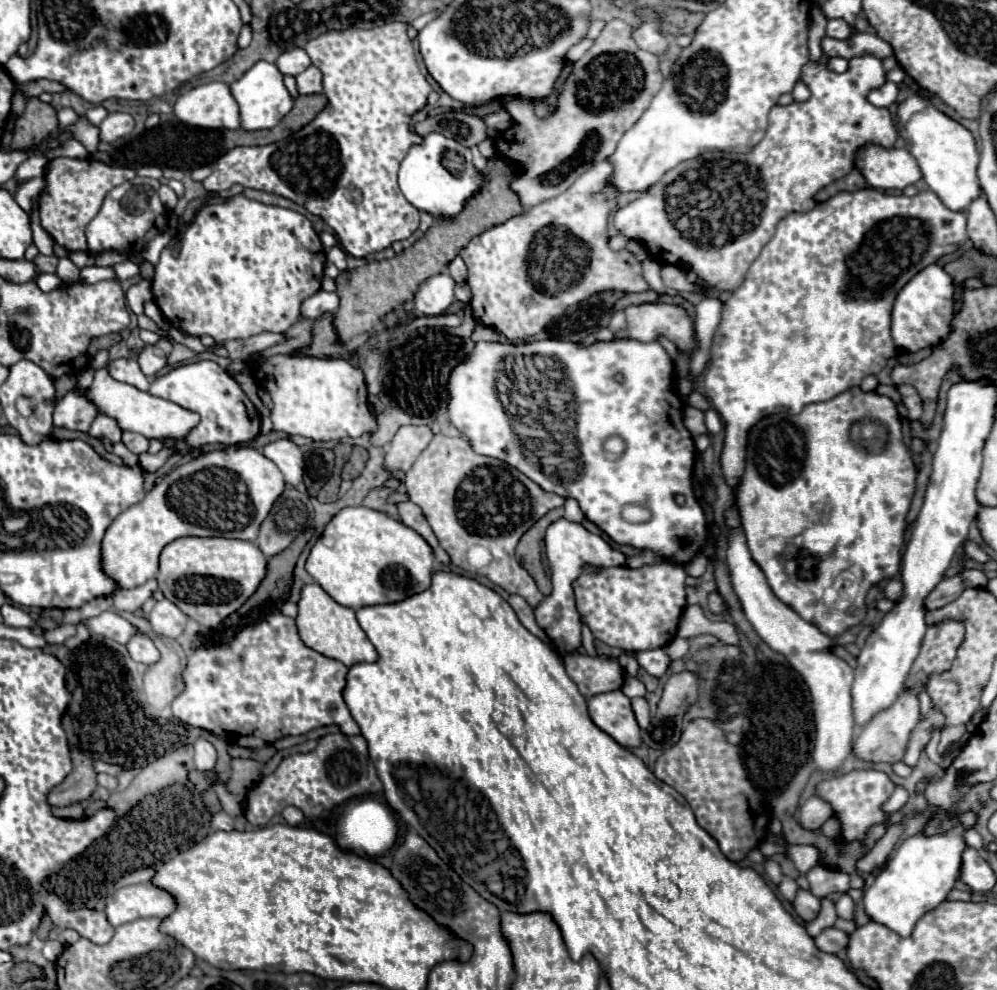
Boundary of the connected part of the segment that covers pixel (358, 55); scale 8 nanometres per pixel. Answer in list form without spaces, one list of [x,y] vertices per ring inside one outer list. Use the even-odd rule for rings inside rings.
[[[385,23],[381,27],[373,27],[373,29],[347,29],[347,31],[329,31],[317,39],[313,39],[313,43],[307,43],[305,45],[305,51],[307,55],[311,57],[311,63],[315,67],[321,69],[323,73],[323,91],[329,99],[329,105],[309,123],[305,125],[303,129],[295,131],[291,137],[283,139],[283,141],[277,141],[277,143],[271,143],[271,145],[265,145],[265,147],[235,147],[231,149],[229,153],[225,153],[217,165],[215,165],[215,171],[203,181],[203,187],[205,191],[223,191],[223,189],[229,189],[231,185],[239,183],[243,187],[251,187],[251,189],[261,189],[261,191],[267,191],[267,193],[275,193],[275,195],[281,195],[281,197],[287,197],[291,201],[295,201],[297,205],[303,205],[309,213],[313,215],[319,215],[339,237],[343,249],[353,255],[353,257],[367,257],[371,253],[377,253],[377,251],[383,251],[387,247],[391,247],[391,243],[395,241],[403,241],[403,239],[409,239],[415,229],[419,227],[419,211],[403,197],[403,193],[399,191],[399,183],[397,183],[397,173],[399,173],[399,165],[401,161],[405,159],[407,151],[413,147],[413,145],[419,145],[423,143],[423,139],[411,129],[411,117],[415,111],[423,109],[425,103],[427,103],[427,95],[431,93],[431,85],[427,83],[427,79],[423,77],[423,73],[419,71],[419,65],[417,65],[417,59],[415,59],[415,51],[411,47],[411,39],[407,37],[407,25],[405,23]]]

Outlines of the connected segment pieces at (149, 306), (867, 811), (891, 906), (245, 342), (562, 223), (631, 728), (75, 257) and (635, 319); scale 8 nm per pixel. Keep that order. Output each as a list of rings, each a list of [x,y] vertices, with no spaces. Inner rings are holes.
[[[148,301],[144,305],[144,314],[146,314],[149,318],[151,318],[159,329],[168,329],[169,323],[167,320],[161,315],[159,308],[155,305],[154,301]]]
[[[853,769],[847,775],[831,777],[821,783],[817,783],[817,797],[827,801],[833,809],[833,817],[841,823],[841,841],[843,843],[853,843],[865,839],[867,831],[873,825],[885,825],[887,823],[887,813],[881,809],[883,803],[891,797],[895,791],[895,783],[887,777],[883,771],[875,769]]]
[[[967,811],[967,813],[961,813],[961,815],[957,817],[957,823],[955,823],[949,831],[945,831],[945,833],[935,833],[935,835],[917,833],[917,835],[905,839],[903,845],[893,853],[893,857],[891,857],[891,861],[887,863],[887,867],[875,877],[875,883],[865,891],[863,903],[865,903],[865,911],[867,911],[867,915],[871,917],[871,921],[883,923],[883,925],[887,925],[889,929],[897,931],[897,933],[903,935],[903,937],[911,935],[915,923],[917,923],[927,911],[935,909],[941,901],[945,901],[947,895],[949,895],[949,891],[953,889],[955,881],[959,879],[959,875],[961,875],[961,863],[963,863],[963,861],[961,861],[961,855],[963,855],[963,851],[967,849],[963,835],[965,835],[967,829],[975,827],[975,823],[977,823],[977,813],[975,813],[975,811]]]
[[[261,333],[261,335],[249,337],[249,339],[233,339],[233,341],[229,341],[227,351],[229,351],[231,363],[227,365],[227,371],[231,375],[241,373],[241,363],[245,363],[245,359],[251,353],[269,349],[269,347],[273,347],[277,343],[283,343],[283,341],[287,341],[285,333]]]
[[[609,161],[593,165],[563,195],[543,201],[527,209],[523,215],[517,215],[507,223],[471,239],[471,243],[463,249],[461,257],[469,269],[467,283],[473,293],[471,307],[475,319],[491,329],[497,329],[513,343],[515,339],[527,339],[537,335],[553,317],[559,317],[568,307],[579,305],[583,299],[595,293],[611,289],[623,293],[643,293],[651,289],[643,277],[641,263],[627,251],[613,253],[607,245],[609,215],[617,207],[619,197],[619,191],[615,191],[615,185],[611,183],[611,171],[613,167]],[[545,251],[547,261],[529,261],[529,255],[541,257],[541,253]]]
[[[621,691],[595,695],[587,701],[587,705],[593,723],[621,747],[635,749],[641,745],[641,729],[631,709],[631,701]]]
[[[77,251],[77,253],[69,253],[69,259],[79,267],[79,269],[83,269],[83,267],[89,267],[89,265],[93,265],[95,263],[95,255],[91,255],[91,253],[87,253],[87,251]]]
[[[643,303],[625,309],[629,337],[637,341],[655,341],[659,333],[671,339],[681,351],[693,349],[693,323],[677,305]]]

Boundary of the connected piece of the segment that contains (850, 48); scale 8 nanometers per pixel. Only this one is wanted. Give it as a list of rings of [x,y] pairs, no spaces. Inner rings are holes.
[[[855,33],[849,39],[831,39],[825,37],[821,41],[823,53],[829,57],[843,57],[843,59],[853,59],[859,55],[875,55],[877,59],[893,57],[893,49],[887,41],[879,39],[877,35],[871,33]]]

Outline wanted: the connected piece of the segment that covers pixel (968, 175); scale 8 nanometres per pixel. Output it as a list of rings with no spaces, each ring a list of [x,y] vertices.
[[[919,93],[909,95],[897,105],[899,135],[917,159],[925,183],[937,193],[937,197],[953,211],[965,211],[975,197],[981,195],[977,181],[979,153],[969,129],[947,117],[943,111],[931,105],[931,101]]]

